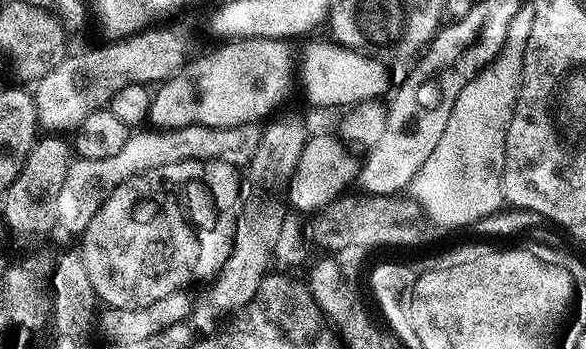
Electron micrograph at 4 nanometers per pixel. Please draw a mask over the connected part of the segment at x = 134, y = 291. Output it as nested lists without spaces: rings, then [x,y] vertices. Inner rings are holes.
[[[181,161],[161,165],[120,183],[80,235],[80,254],[97,300],[109,308],[140,308],[177,293],[174,285],[186,289],[182,281],[190,277],[194,257],[198,257],[198,241],[194,241],[194,229],[186,221],[214,221],[210,241],[218,241],[218,245],[234,241],[232,226],[239,210],[239,180],[239,170],[223,161]],[[202,189],[210,189],[210,201],[198,201]]]

